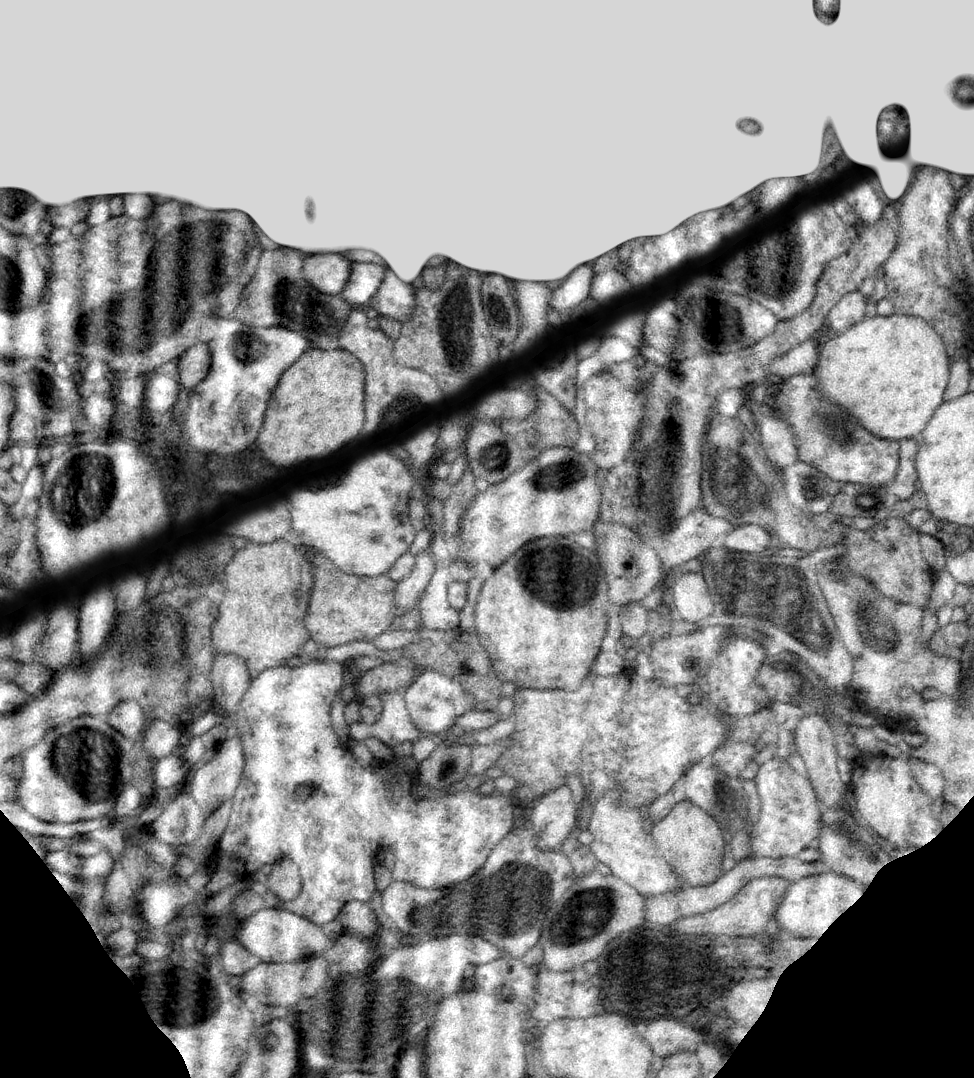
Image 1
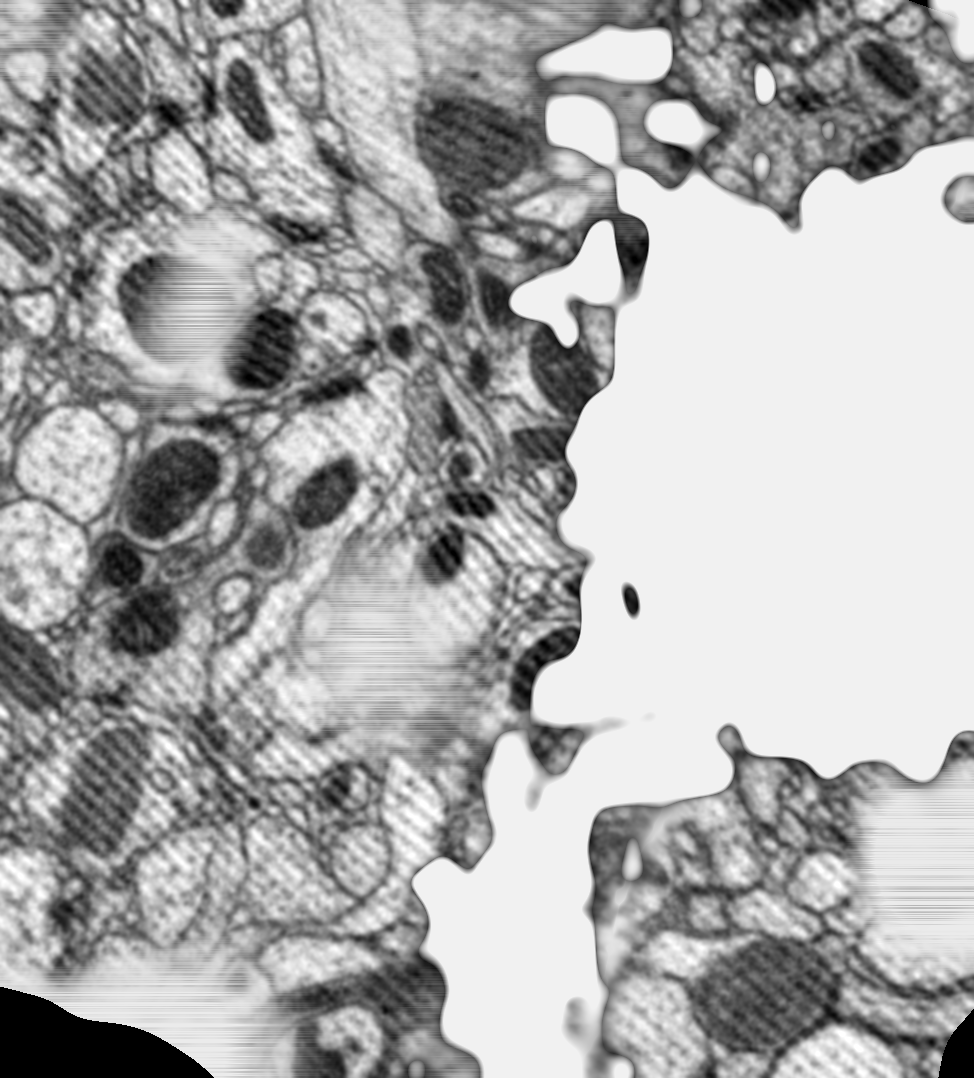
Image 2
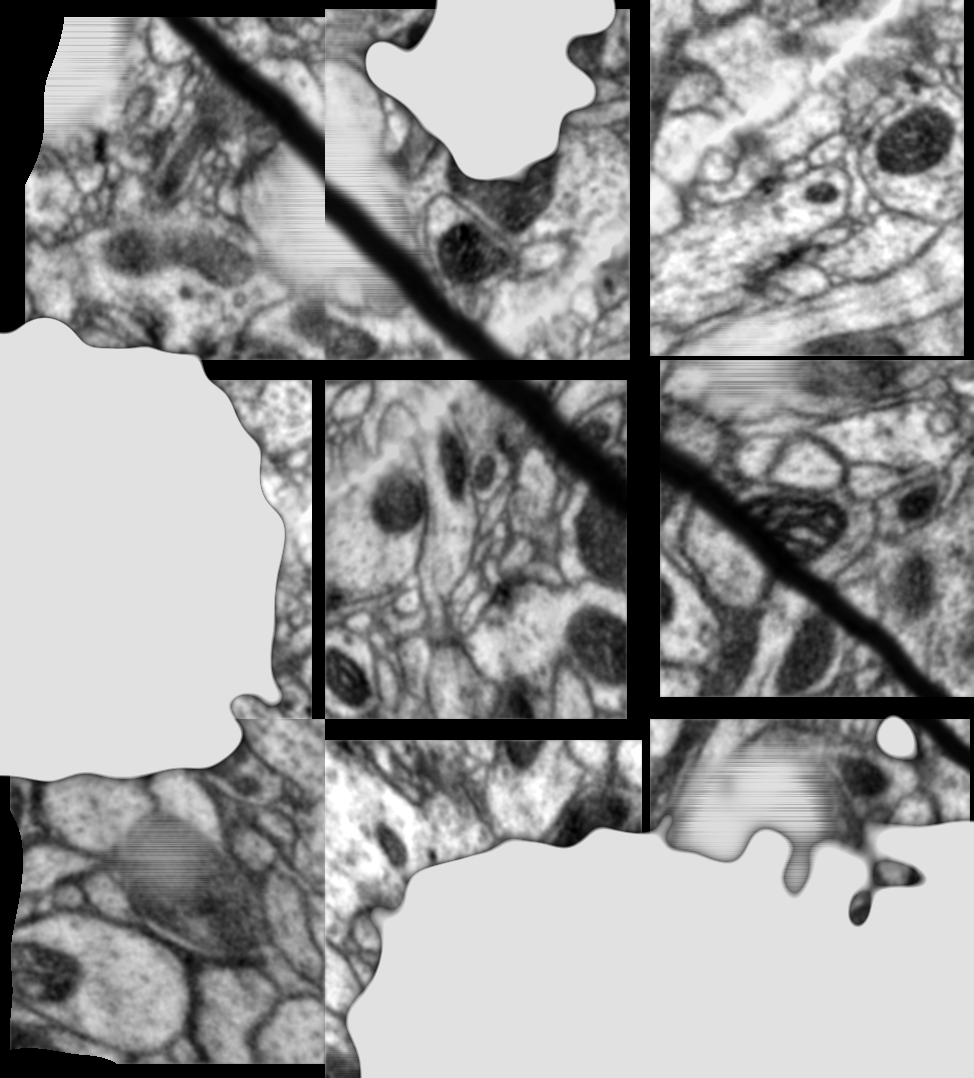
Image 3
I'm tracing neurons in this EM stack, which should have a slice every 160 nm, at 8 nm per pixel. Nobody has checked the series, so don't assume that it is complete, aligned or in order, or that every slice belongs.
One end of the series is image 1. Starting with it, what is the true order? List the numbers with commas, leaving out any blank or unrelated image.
1, 3, 2

